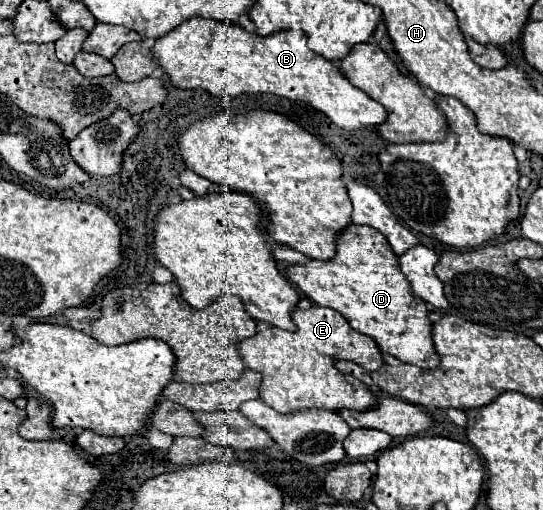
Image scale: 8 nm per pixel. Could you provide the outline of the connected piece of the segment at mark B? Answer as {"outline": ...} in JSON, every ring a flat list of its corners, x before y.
{"outline":[[193,17,191,21,183,21,179,29,167,33,167,37,159,37,153,45,153,57,169,75,171,83,181,89,201,87,213,95,225,97,237,97,241,93,273,93,311,105,343,129,375,127,387,117,387,111,361,89,351,85,335,63,311,51,305,33,299,29,285,29,271,37,261,37,245,31,241,25]]}

